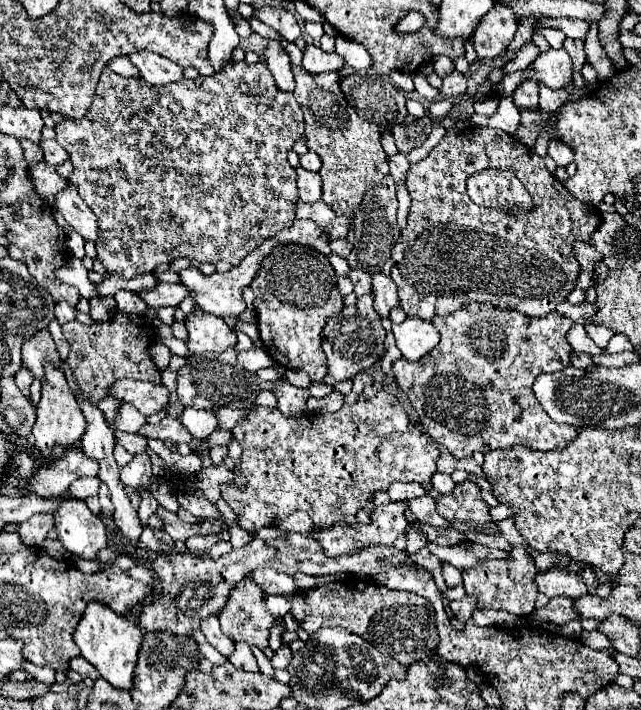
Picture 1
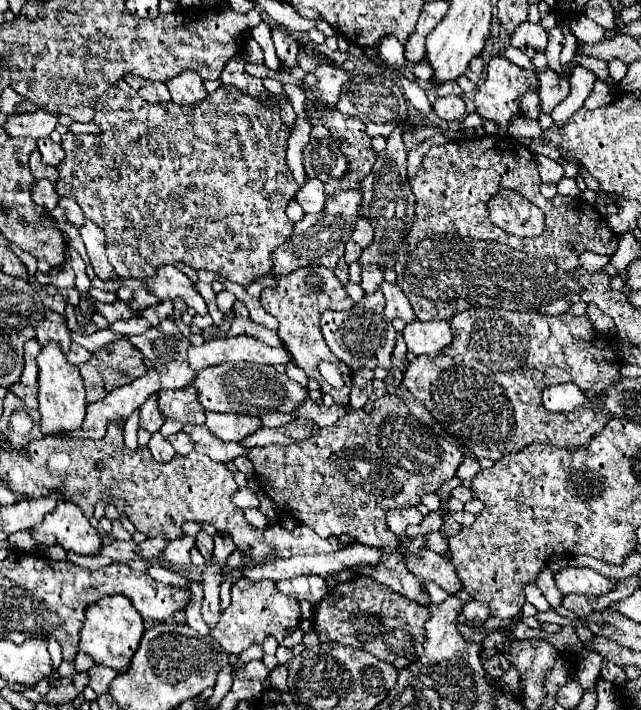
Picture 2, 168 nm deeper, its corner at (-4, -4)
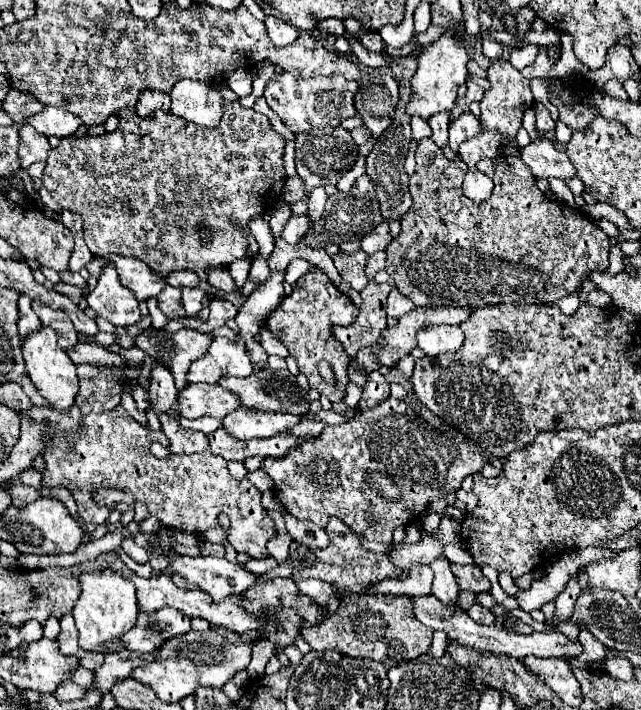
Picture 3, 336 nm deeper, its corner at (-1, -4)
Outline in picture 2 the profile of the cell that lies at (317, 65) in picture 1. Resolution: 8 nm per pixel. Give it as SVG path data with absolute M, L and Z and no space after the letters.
M319 65L311 73L305 75L305 83L309 85L307 89L307 101L317 99L323 101L327 107L335 107L339 101L339 93L343 83L349 79L349 75L341 67L331 67L331 65Z

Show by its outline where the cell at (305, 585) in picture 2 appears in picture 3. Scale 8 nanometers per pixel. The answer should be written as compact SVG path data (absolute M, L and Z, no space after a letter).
M306 579L306 581L296 581L298 589L306 595L310 595L318 605L326 607L330 613L338 611L338 605L342 601L340 595L336 595L334 587L324 583L324 581L318 581L318 579Z

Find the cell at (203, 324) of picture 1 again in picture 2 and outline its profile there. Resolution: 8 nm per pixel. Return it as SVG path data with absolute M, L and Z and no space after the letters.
M239 335L239 337L217 337L205 341L201 347L189 349L189 363L195 371L219 365L219 363L237 363L237 361L251 361L251 363L283 363L291 361L285 347L269 347L253 337Z

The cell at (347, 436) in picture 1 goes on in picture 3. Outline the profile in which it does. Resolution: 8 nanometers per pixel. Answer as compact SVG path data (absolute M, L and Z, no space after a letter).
M388 397L378 403L378 407L362 409L350 421L328 425L318 439L290 449L288 455L280 459L264 459L262 469L276 481L274 491L292 517L308 519L318 527L326 527L330 517L338 517L366 541L392 543L396 527L410 525L424 515L432 499L458 491L464 477L478 473L486 465L484 457L488 459L492 455L476 447L466 435L460 435L458 429L436 429L416 415L404 401Z

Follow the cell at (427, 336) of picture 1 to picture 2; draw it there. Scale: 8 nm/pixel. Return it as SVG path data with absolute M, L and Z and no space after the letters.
M411 321L403 329L403 339L411 353L435 355L451 343L453 333L447 321Z

